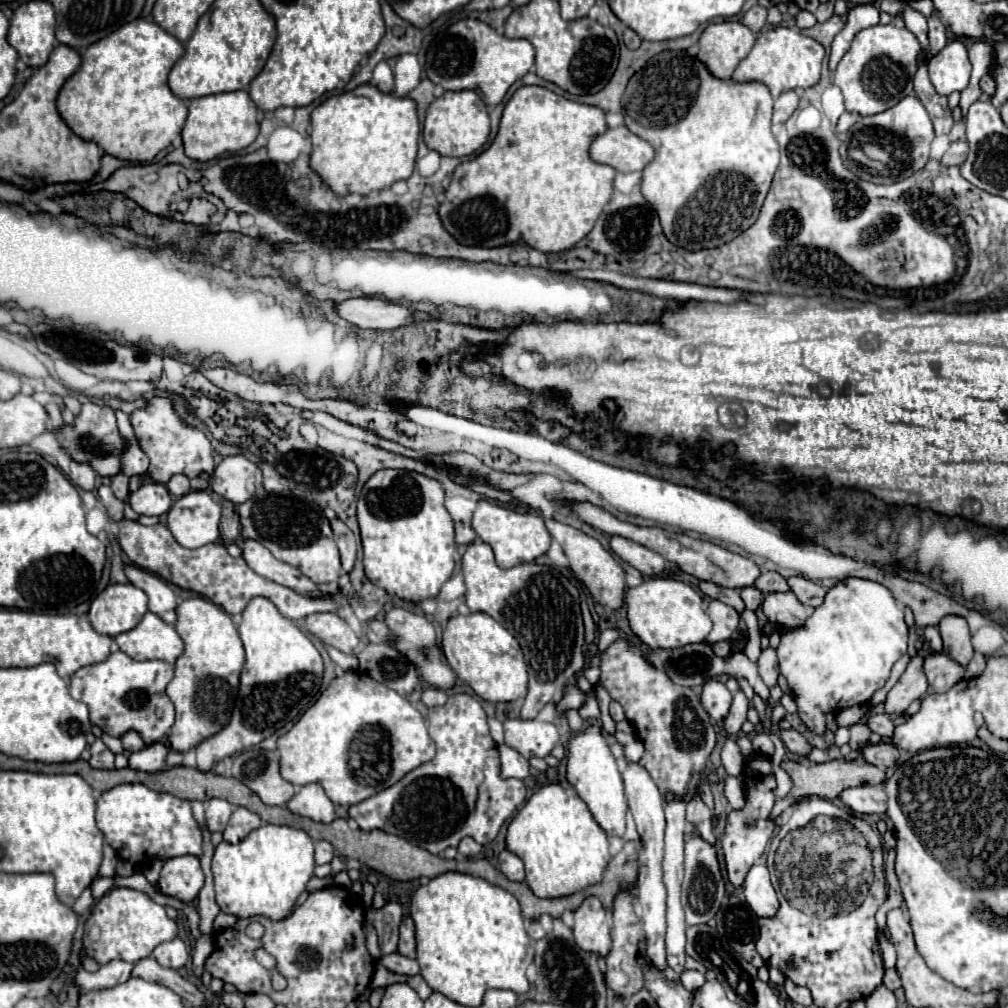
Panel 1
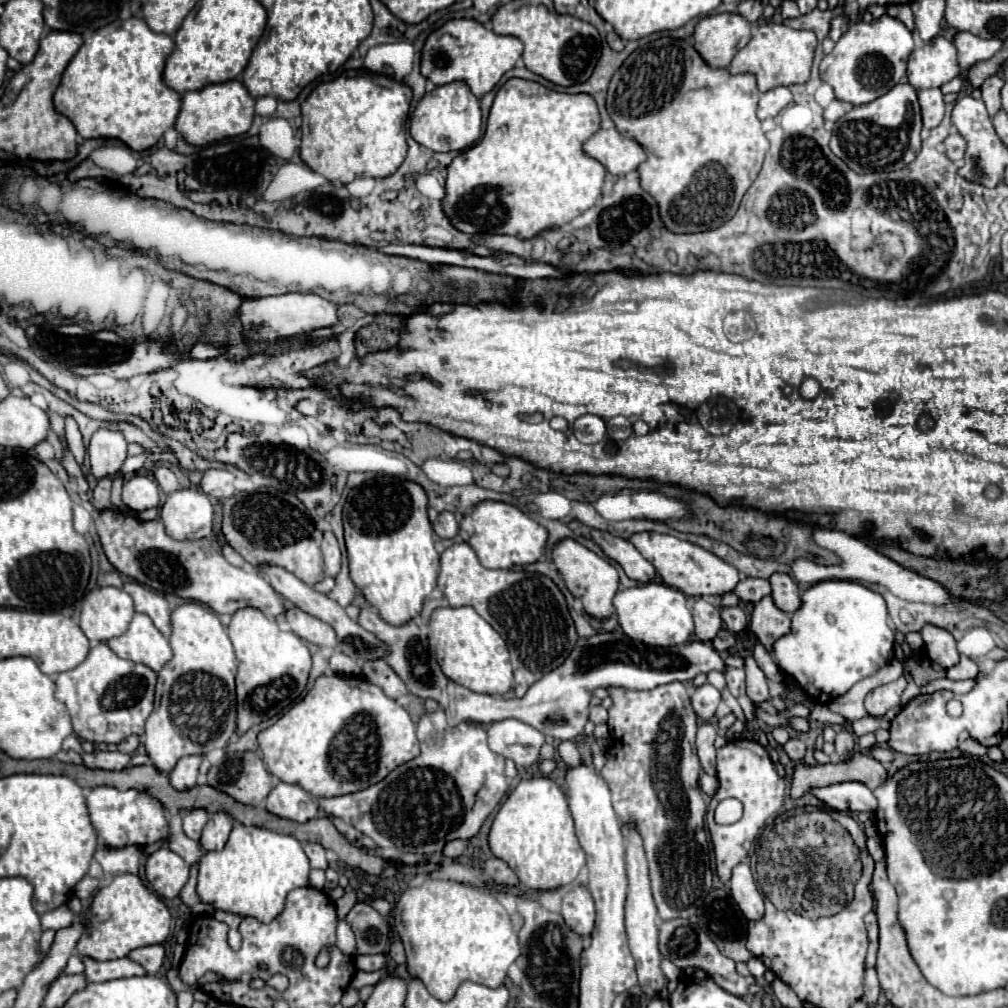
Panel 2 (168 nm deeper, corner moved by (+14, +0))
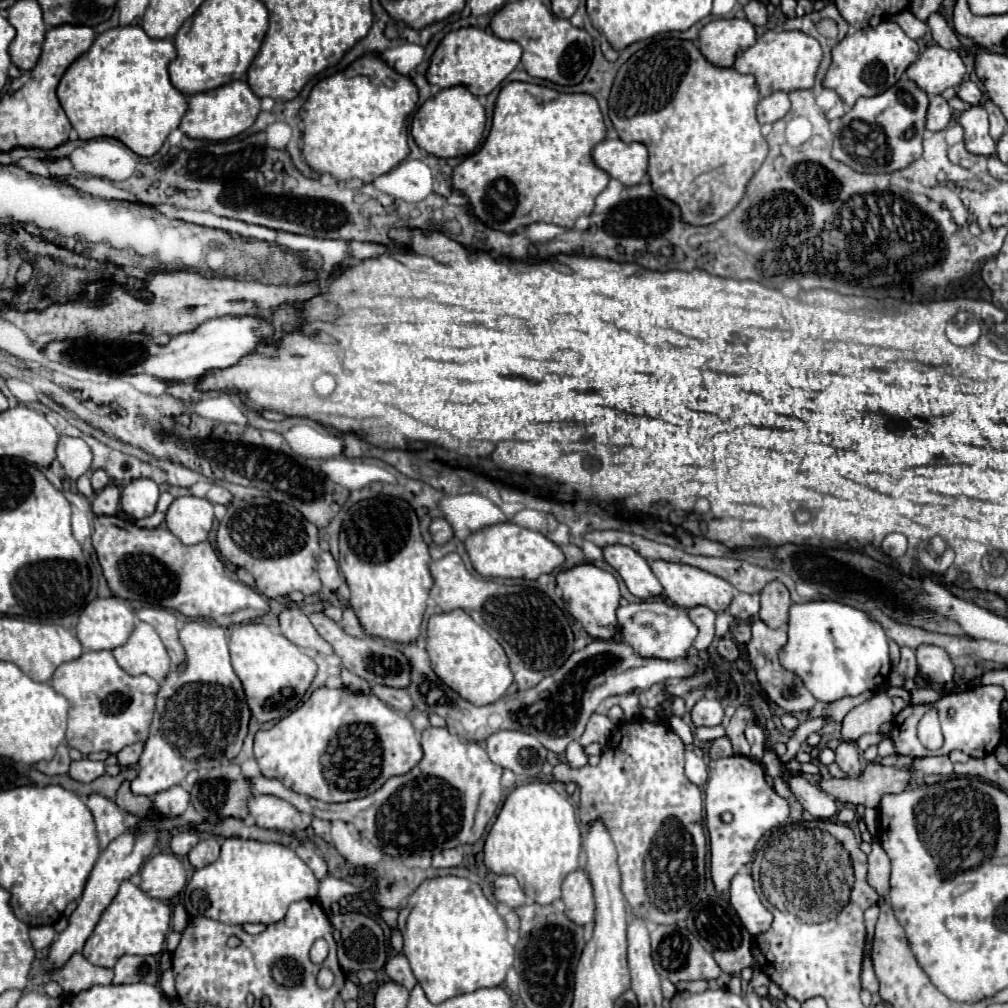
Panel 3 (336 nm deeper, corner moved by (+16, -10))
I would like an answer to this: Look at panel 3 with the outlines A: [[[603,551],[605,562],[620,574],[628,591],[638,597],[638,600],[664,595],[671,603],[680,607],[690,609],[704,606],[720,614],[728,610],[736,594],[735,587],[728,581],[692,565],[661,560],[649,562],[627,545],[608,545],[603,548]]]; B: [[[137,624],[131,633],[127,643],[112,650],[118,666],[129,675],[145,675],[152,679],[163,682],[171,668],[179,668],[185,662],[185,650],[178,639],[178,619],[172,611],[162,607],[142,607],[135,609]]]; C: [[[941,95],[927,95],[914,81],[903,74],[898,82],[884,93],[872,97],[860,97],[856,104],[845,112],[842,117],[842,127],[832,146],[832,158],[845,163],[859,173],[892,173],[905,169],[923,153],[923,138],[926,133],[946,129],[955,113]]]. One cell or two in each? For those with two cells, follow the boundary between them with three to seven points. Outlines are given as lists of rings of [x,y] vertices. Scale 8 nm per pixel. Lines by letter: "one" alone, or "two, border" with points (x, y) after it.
A: two, border (650, 562), (649, 566), (661, 585), (664, 594)
B: two, border (138, 621), (146, 622), (159, 636), (159, 639), (165, 646), (172, 666)
C: two, border (930, 97), (925, 116), (924, 129), (926, 132)

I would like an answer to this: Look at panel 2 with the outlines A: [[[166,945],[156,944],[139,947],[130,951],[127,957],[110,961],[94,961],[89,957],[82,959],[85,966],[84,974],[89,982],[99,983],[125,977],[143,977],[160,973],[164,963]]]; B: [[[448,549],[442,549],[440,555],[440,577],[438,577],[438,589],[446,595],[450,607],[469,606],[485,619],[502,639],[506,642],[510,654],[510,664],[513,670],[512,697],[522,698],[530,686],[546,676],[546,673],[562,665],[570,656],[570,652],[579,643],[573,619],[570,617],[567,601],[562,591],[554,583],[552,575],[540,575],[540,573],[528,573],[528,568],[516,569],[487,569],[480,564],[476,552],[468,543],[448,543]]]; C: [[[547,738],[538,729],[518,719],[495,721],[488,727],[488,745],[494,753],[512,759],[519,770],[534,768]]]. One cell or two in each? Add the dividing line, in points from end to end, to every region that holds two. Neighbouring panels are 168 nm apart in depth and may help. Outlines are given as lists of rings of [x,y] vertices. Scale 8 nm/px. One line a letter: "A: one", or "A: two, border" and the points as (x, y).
A: two, border (127, 957), (129, 956), (135, 960), (148, 974)
B: one
C: one

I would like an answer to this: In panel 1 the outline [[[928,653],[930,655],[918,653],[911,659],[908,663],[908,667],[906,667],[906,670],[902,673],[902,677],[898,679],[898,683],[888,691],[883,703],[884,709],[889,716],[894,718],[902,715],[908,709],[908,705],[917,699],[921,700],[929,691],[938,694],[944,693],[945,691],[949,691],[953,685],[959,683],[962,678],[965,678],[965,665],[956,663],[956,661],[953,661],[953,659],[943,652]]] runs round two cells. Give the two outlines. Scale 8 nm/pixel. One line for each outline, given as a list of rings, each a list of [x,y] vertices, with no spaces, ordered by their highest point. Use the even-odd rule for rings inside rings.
[[[943,652],[928,653],[924,653],[922,665],[930,691],[944,693],[965,678],[965,665],[956,663]]]
[[[918,653],[910,660],[898,683],[888,691],[883,703],[889,716],[894,718],[902,715],[908,709],[908,705],[917,699],[921,700],[930,691],[922,663],[923,655]]]

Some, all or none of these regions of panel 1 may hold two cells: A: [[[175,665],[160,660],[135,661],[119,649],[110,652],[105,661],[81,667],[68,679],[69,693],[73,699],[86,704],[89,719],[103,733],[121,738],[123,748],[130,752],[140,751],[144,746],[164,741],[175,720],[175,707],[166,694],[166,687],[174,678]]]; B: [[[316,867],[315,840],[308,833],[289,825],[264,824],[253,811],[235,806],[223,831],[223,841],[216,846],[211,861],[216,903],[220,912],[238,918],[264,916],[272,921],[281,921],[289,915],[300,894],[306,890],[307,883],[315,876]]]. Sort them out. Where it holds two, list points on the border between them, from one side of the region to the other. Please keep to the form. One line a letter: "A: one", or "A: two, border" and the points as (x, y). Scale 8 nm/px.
A: two, border (121, 738), (128, 730), (134, 730), (145, 745)
B: two, border (265, 824), (254, 828), (235, 844), (223, 841)

